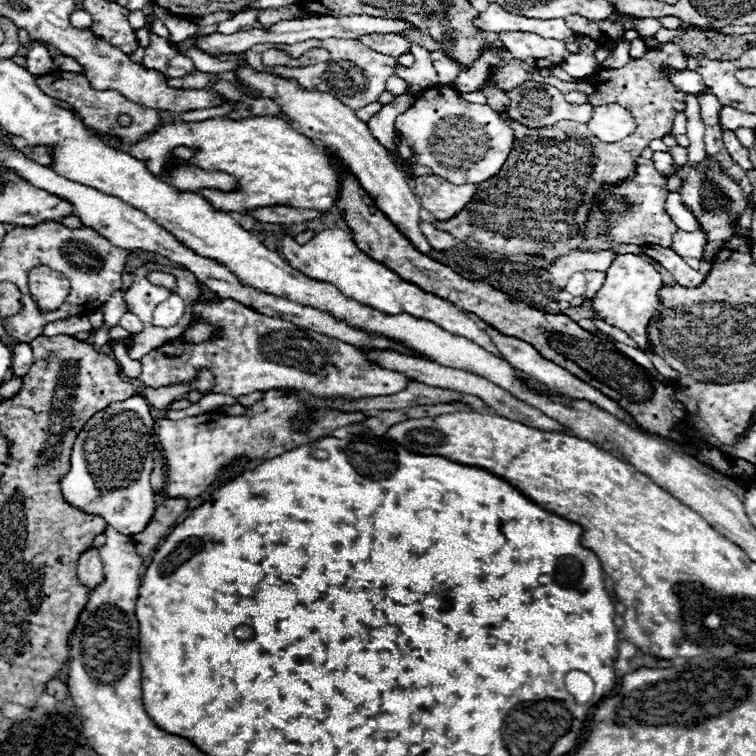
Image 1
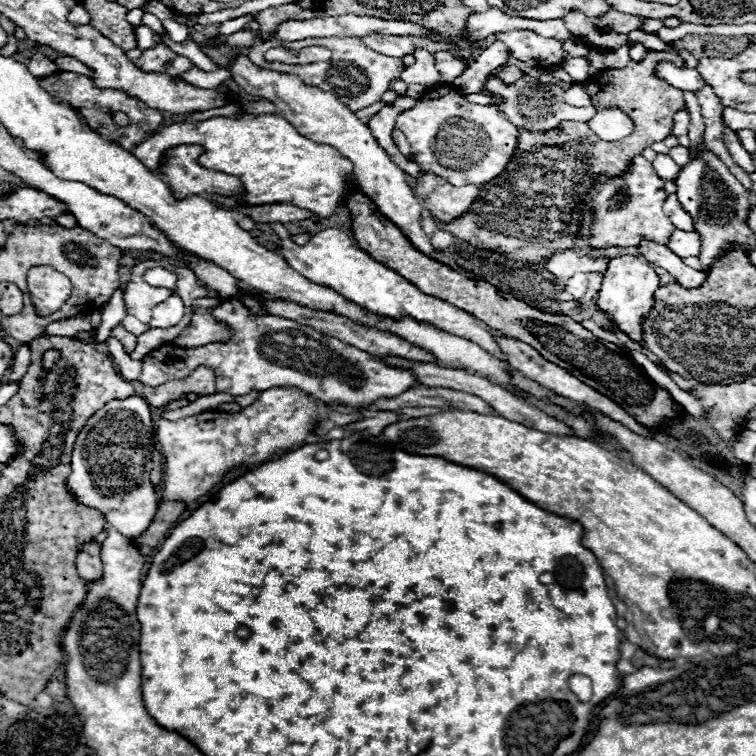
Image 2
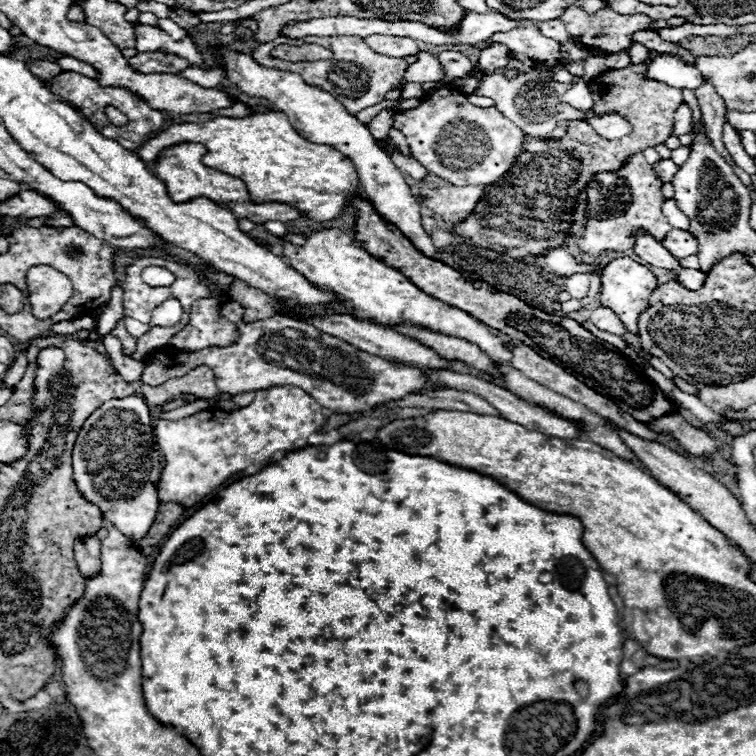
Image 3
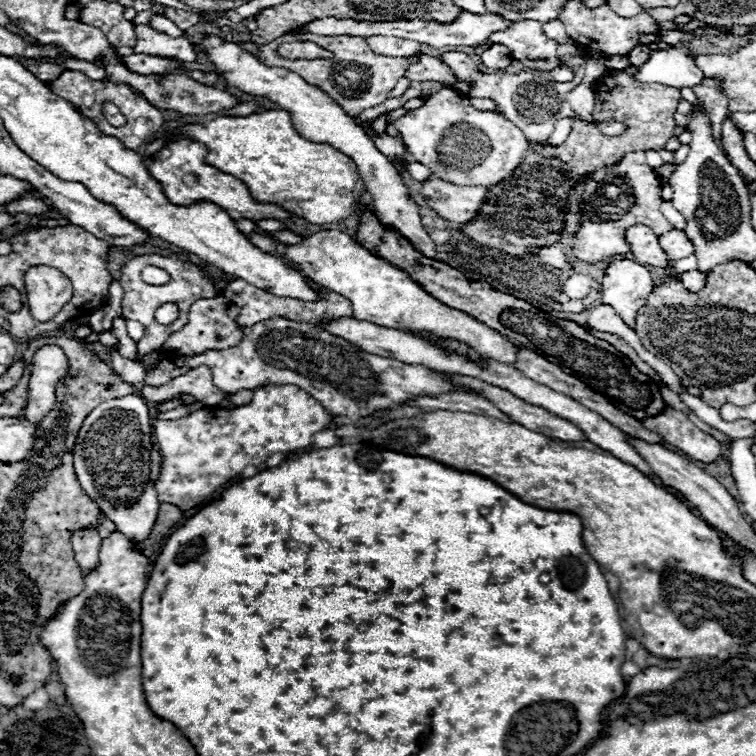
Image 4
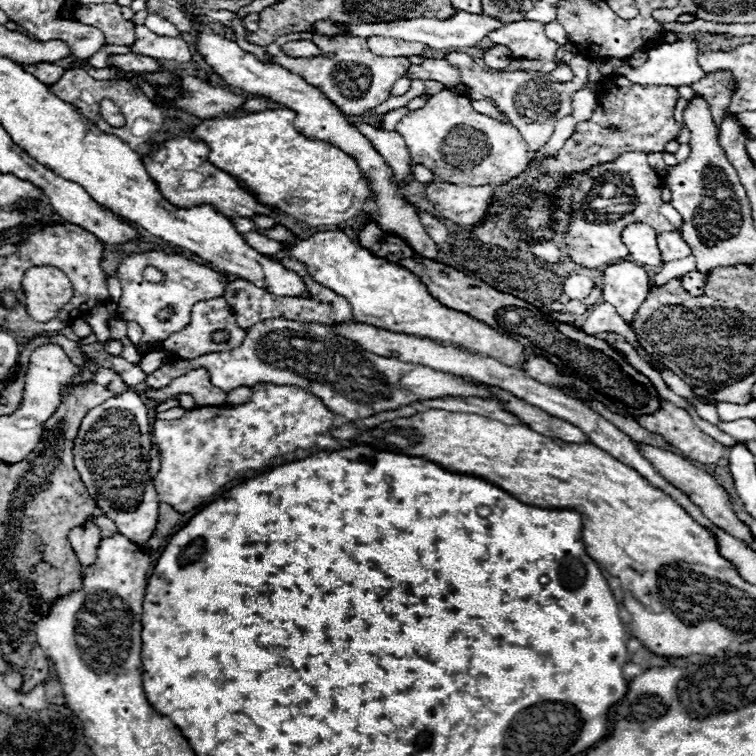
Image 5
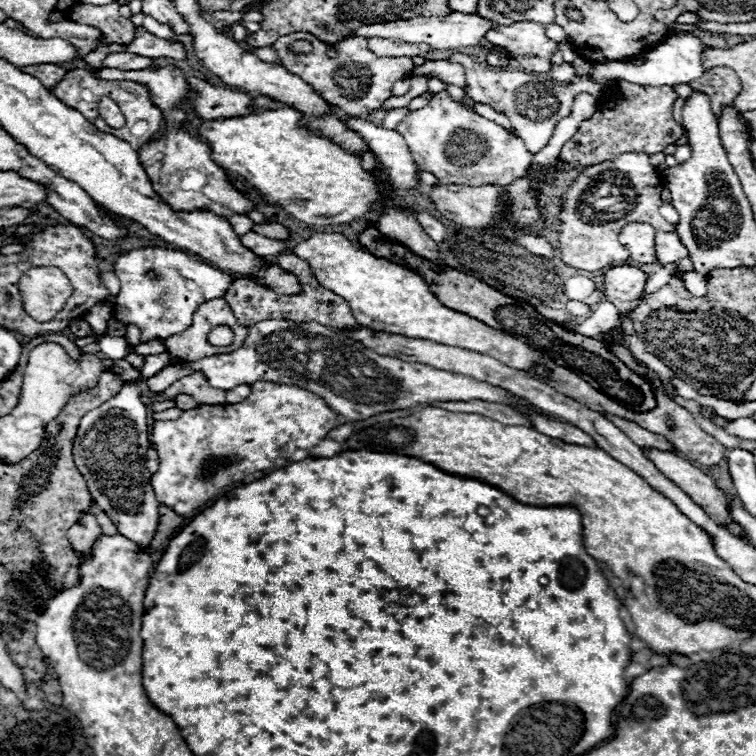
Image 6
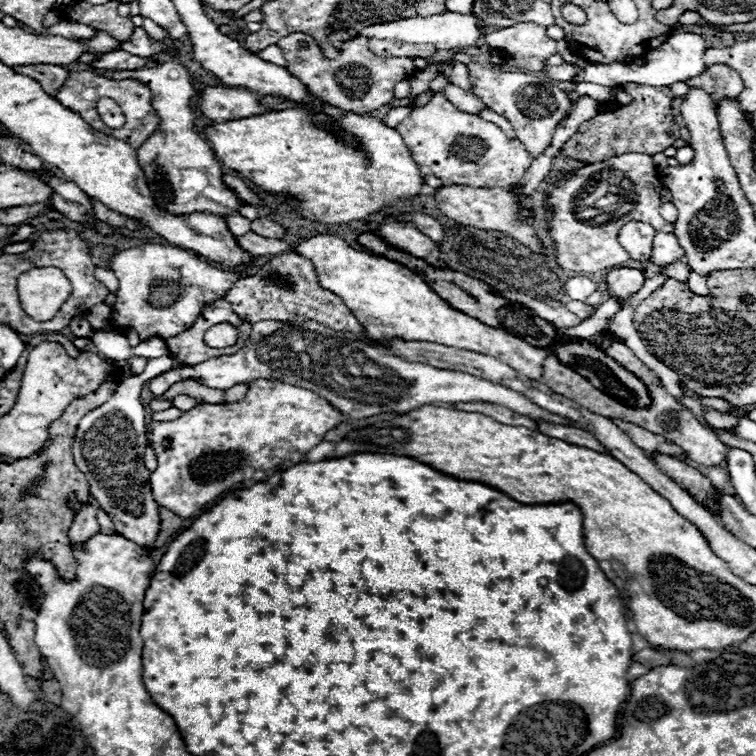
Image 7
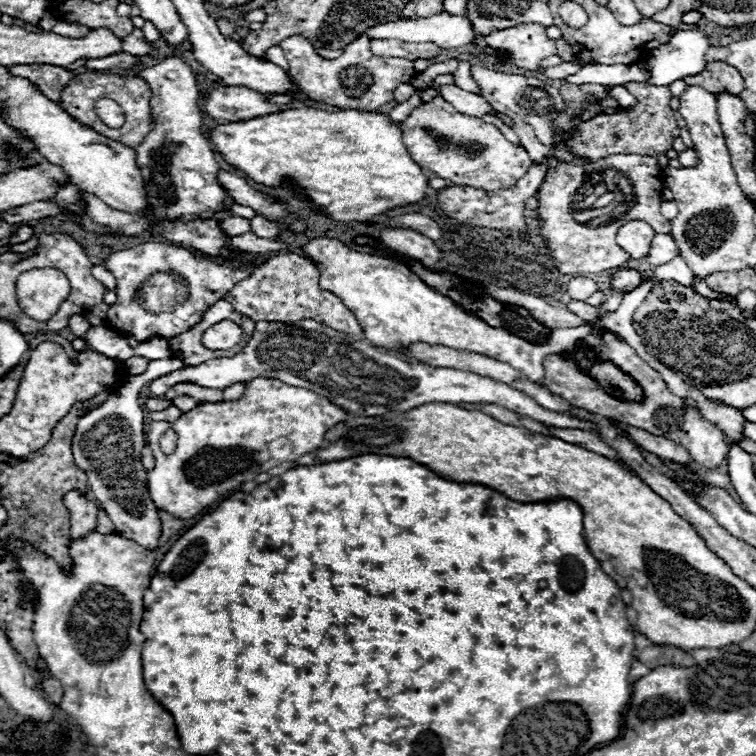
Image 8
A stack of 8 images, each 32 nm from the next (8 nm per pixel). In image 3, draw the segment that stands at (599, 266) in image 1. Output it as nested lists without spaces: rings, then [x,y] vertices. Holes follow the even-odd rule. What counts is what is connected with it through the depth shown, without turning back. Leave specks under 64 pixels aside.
[[[556,248],[556,250],[550,250],[544,260],[548,262],[548,270],[552,270],[554,274],[558,276],[572,276],[576,272],[590,272],[590,264],[584,264],[584,262],[578,262],[570,252],[566,252],[566,248]]]

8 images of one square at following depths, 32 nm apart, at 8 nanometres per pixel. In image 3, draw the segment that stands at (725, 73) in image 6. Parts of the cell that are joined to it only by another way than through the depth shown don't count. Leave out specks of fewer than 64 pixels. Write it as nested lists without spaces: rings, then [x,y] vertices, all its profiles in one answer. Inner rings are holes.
[[[704,82],[704,86],[696,88],[694,92],[696,92],[696,98],[702,108],[702,118],[704,118],[706,130],[708,130],[710,144],[724,156],[724,160],[728,160],[728,164],[732,164],[732,158],[728,156],[728,152],[722,144],[722,126],[724,126],[724,112],[726,112],[724,100],[716,94],[716,90],[712,88],[710,82]]]

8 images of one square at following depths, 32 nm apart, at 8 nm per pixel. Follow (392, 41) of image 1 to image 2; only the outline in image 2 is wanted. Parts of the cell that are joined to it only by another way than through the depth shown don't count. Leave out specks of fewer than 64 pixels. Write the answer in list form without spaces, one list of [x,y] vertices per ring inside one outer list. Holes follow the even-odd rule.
[[[376,34],[376,36],[364,36],[362,40],[374,52],[380,52],[380,54],[392,56],[392,58],[402,58],[404,54],[412,54],[412,50],[414,50],[414,42],[408,36],[380,36],[380,34]]]

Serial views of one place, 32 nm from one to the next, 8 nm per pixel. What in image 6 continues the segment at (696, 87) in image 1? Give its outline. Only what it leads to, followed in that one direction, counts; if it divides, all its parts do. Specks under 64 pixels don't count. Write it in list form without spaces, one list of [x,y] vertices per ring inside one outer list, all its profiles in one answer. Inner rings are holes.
[[[676,34],[666,42],[658,44],[656,48],[652,48],[652,52],[648,52],[646,62],[640,66],[634,66],[630,62],[608,62],[608,64],[598,64],[594,70],[590,70],[590,76],[594,76],[594,82],[598,84],[612,84],[614,80],[628,80],[644,86],[690,84],[690,80],[696,80],[704,74],[704,68],[700,64],[700,54],[702,54],[700,38],[692,34]]]

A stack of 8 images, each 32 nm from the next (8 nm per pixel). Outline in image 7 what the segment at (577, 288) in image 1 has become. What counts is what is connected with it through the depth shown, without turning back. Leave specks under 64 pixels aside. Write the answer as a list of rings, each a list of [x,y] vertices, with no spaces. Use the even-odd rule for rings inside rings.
[[[574,276],[566,282],[566,294],[570,296],[570,300],[580,300],[584,302],[596,288],[596,282],[592,282],[586,276]]]

